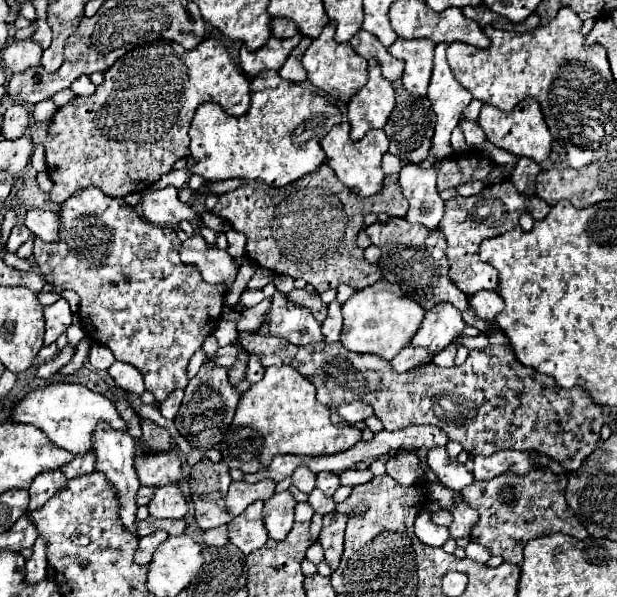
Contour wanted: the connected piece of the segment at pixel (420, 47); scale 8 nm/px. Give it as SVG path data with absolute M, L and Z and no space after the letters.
M398 38L388 52L394 58L406 62L402 84L410 94L426 96L430 76L432 76L432 58L434 58L434 42L432 40L402 40Z

